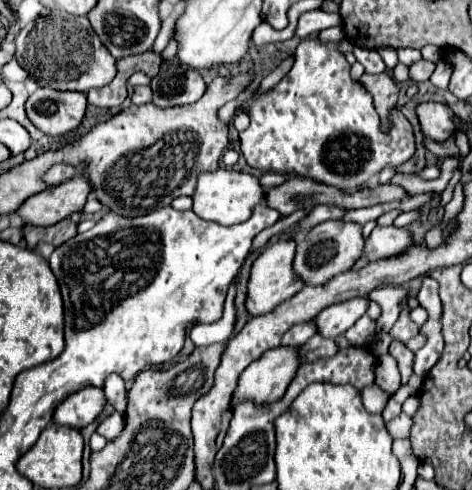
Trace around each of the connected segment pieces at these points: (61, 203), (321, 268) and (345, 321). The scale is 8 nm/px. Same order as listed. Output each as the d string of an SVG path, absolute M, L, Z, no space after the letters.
M74 175L68 183L48 187L42 193L28 197L22 207L16 211L22 217L24 225L48 227L54 225L72 213L78 213L90 193L90 183L84 175Z
M324 221L320 225L314 227L312 233L308 233L304 237L304 241L300 241L296 245L296 255L294 255L294 267L302 267L308 269L306 273L300 275L300 279L306 285L322 285L326 281L330 281L334 275L348 271L354 261L362 255L362 227L358 223L344 223L344 221Z
M368 297L362 299L350 299L344 303L330 305L322 309L312 321L316 325L316 333L324 335L326 339L336 339L340 333L350 329L364 313L368 307Z

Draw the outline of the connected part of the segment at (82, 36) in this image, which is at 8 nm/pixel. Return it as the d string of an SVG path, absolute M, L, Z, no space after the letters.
M52 11L46 15L40 15L34 23L30 21L18 35L16 35L16 59L20 67L28 73L28 77L36 79L40 87L50 89L70 89L70 91L82 91L86 93L92 87L104 87L108 85L116 75L116 61L106 51L98 35L92 31L88 17L76 17L62 11Z

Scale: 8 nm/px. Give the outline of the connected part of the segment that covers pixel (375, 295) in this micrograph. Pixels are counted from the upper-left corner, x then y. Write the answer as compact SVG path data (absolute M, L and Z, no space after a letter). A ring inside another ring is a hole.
M378 287L378 289L374 289L374 291L370 293L370 299L376 301L376 303L380 305L380 309L382 309L382 315L380 315L380 319L376 321L376 329L378 329L378 333L386 333L386 331L392 329L394 321L396 321L398 315L400 315L398 303L400 303L402 299L408 299L408 295L406 295L406 291L400 289L400 287Z

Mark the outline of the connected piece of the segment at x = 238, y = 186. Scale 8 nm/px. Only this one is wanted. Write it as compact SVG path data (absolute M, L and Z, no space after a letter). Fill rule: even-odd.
M218 169L214 173L202 173L198 177L198 185L192 195L192 199L194 199L192 209L196 215L200 215L206 221L216 221L220 225L236 225L236 223L250 219L254 207L258 203L262 203L264 197L266 197L266 191L254 175Z

